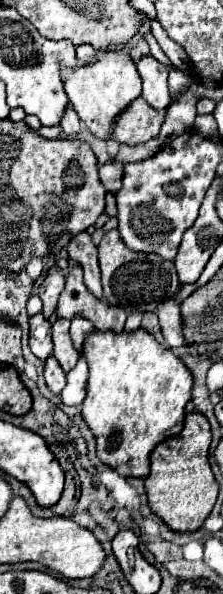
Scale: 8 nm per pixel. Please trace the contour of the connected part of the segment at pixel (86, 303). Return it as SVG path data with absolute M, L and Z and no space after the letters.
M78 265L66 277L66 287L60 293L56 313L58 317L64 317L64 319L72 319L74 315L86 317L94 323L96 329L102 329L102 331L122 331L126 321L124 309L112 307L106 301L96 299L92 291L84 287L82 271Z

